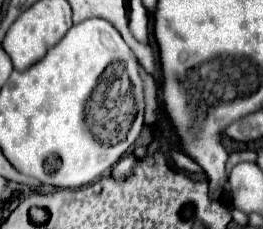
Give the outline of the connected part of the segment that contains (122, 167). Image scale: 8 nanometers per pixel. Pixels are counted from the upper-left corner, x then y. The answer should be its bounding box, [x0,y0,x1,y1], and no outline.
[113,154,137,176]

